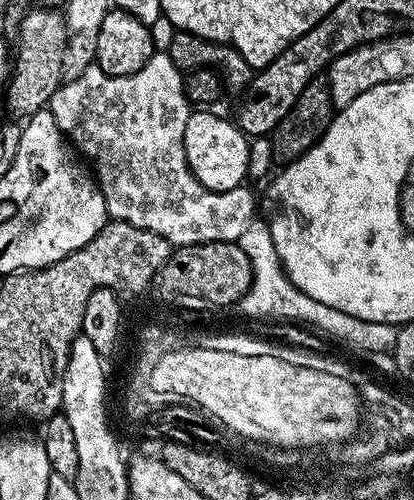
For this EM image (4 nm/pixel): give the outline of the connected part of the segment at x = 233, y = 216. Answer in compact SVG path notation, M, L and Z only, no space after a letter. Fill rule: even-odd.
M156 55L149 59L149 63L145 63L145 67L141 71L137 71L133 75L121 75L120 77L114 77L105 71L101 71L101 67L99 65L90 65L84 73L77 75L77 79L73 79L72 81L64 80L63 84L59 86L58 91L51 96L49 108L53 115L53 119L55 120L55 125L61 130L61 132L63 132L63 136L67 138L68 142L70 142L70 144L74 146L80 154L85 151L89 151L89 155L95 155L95 157L99 155L99 157L101 157L101 167L107 167L105 171L109 171L109 165L105 163L105 159L115 159L113 163L117 163L117 161L119 161L119 157L117 157L117 155L119 155L117 137L121 135L121 131L127 131L127 135L129 135L129 137L127 137L127 145L125 145L125 147L129 147L129 149L133 147L133 151L129 151L129 153L137 153L137 155L133 155L133 159L137 159L137 161L133 161L133 163L131 163L131 165L133 165L133 169L127 169L127 173L123 173L123 175L121 175L121 177L123 177L123 181L121 181L119 185L97 185L97 188L99 188L103 193L105 207L107 208L107 216L110 220L133 223L133 227L141 227L145 231L153 231L157 235L164 237L171 246L178 247L180 245L204 245L206 241L238 242L241 231L245 231L247 224L256 216L255 197L249 190L247 190L247 187L230 189L224 193L218 193L212 189L205 188L205 186L203 186L203 184L201 184L193 175L191 168L188 167L187 156L185 155L185 123L189 123L189 119L193 112L193 106L191 102L187 100L185 87L183 86L183 73L175 66L171 57L166 55ZM89 115L91 115L91 141L89 141L87 133L83 133L83 131L87 131L87 129L83 129L83 125L85 125L85 123L89 123L89 121L85 121ZM97 131L105 131L105 135L107 135L107 137L105 137L103 141L97 141Z

